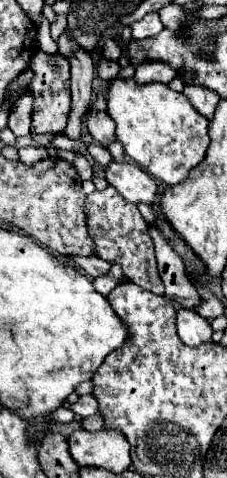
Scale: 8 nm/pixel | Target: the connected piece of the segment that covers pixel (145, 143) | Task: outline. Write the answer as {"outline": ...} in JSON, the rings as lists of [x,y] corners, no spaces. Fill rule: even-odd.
{"outline":[[[115,78],[111,88],[109,88],[109,100],[107,100],[107,114],[115,120],[117,124],[117,140],[121,140],[125,154],[135,160],[147,174],[151,174],[155,180],[161,180],[169,186],[179,184],[187,178],[189,170],[195,168],[207,150],[209,136],[207,136],[207,120],[193,110],[189,98],[185,94],[173,92],[169,86],[153,82],[139,86],[135,80],[119,80]]]}

